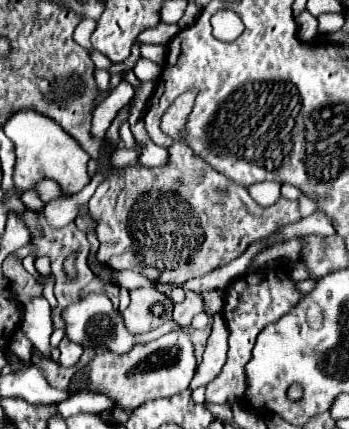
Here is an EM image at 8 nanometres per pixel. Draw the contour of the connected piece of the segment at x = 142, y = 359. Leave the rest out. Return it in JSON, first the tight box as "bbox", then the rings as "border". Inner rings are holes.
{"bbox":[76,329,196,411],"border":[[[176,329],[150,343],[136,345],[136,349],[130,349],[128,353],[122,355],[108,351],[100,353],[88,365],[78,369],[76,377],[84,379],[84,387],[104,393],[108,399],[114,401],[116,407],[132,411],[148,399],[172,397],[176,393],[186,391],[194,377],[194,371],[196,371],[194,347],[186,331]]]}

